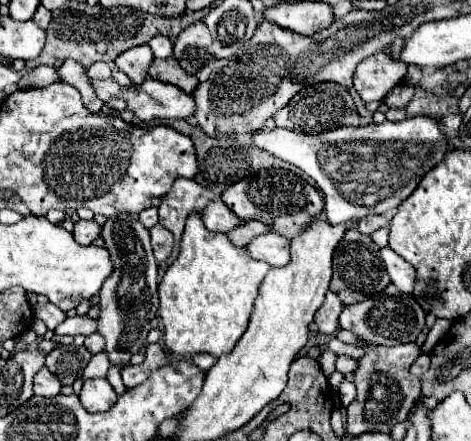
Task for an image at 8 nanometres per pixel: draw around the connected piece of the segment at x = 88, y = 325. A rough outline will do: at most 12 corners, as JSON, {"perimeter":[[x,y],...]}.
{"perimeter":[[88,316],[66,318],[56,334],[92,334],[96,320]]}

